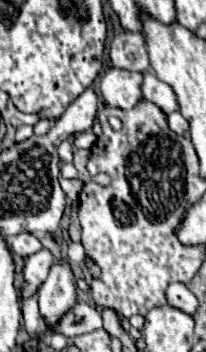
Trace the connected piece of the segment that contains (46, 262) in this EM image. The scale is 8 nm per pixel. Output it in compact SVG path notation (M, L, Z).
M42 247L38 253L26 257L26 265L24 265L26 283L22 287L22 297L24 299L30 297L36 291L36 287L44 281L44 277L48 277L48 269L52 267L52 261L56 261L56 259L46 247Z

